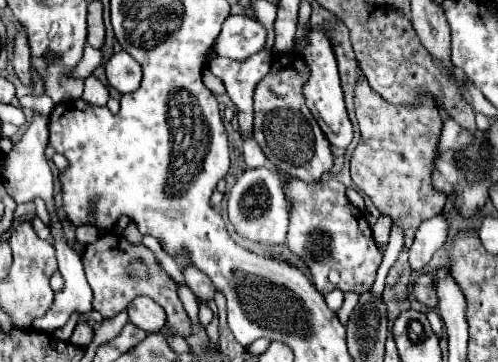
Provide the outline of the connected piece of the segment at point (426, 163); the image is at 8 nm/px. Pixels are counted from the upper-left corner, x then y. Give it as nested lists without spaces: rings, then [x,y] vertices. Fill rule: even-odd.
[[[364,79],[355,88],[355,117],[361,141],[351,157],[351,179],[381,215],[391,217],[393,223],[403,227],[405,247],[410,248],[421,221],[441,213],[447,201],[445,193],[435,189],[431,181],[443,127],[439,109],[429,97],[419,107],[391,105],[379,93],[373,93]]]

